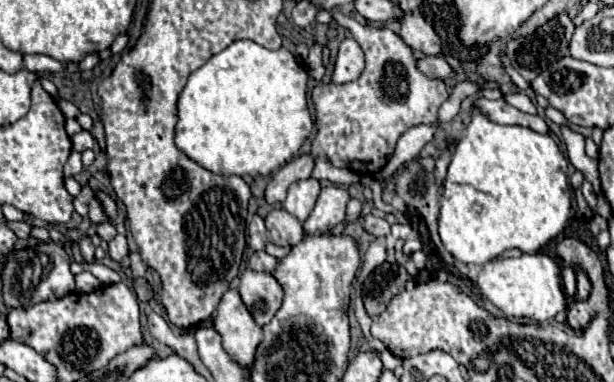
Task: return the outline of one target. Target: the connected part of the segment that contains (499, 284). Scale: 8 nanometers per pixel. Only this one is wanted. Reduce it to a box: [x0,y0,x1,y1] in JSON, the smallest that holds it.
[478,254,568,322]

